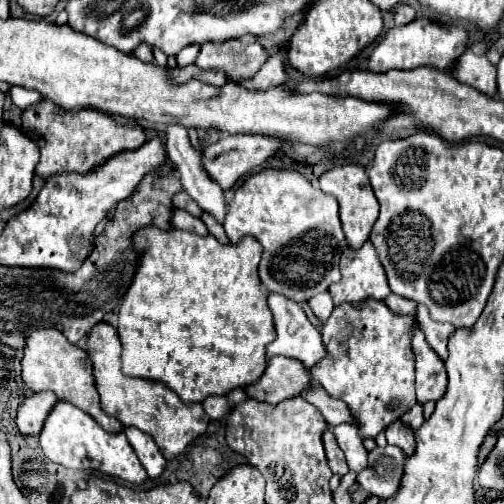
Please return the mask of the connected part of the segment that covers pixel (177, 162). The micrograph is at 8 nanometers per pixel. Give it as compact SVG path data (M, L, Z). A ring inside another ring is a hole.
M169 125L166 129L166 148L168 159L173 161L183 189L197 201L197 205L217 217L223 223L225 219L225 197L223 189L207 177L201 165L203 146L195 148L191 145L188 132L179 125Z

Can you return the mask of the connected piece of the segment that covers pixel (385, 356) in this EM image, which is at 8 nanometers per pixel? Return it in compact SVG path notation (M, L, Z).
M361 301L359 307L353 305L337 305L323 325L321 335L327 345L327 357L309 369L313 381L317 381L331 397L337 397L349 405L357 421L359 435L363 439L377 437L389 423L399 419L405 411L415 405L415 357L411 351L411 333L409 327L413 317L403 317L391 313L391 309L383 301Z

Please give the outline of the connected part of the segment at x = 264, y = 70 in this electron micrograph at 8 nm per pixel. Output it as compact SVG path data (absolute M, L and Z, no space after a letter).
M269 57L267 63L259 69L259 73L249 79L249 81L243 81L247 85L247 89L269 89L269 87L277 87L277 85L283 85L287 81L287 73L283 69L283 61L281 57Z

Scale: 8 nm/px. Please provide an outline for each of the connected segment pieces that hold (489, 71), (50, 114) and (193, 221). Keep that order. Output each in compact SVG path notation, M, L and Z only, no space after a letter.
M467 49L451 69L453 77L461 81L463 85L473 85L473 89L485 93L487 97L493 97L497 93L495 85L495 67L489 63L487 57L475 55L471 49Z
M39 101L23 111L23 129L27 133L37 133L39 145L41 145L41 159L37 163L35 173L41 177L51 177L55 173L87 173L95 165L107 161L111 155L125 151L125 149L137 149L147 141L145 129L125 117L109 117L101 111L65 111L59 105L53 105L51 101Z
M177 207L171 209L171 227L183 229L183 231L193 231L197 235L207 235L207 227L203 225L201 219L197 219L191 213L185 213L183 209L177 209Z

